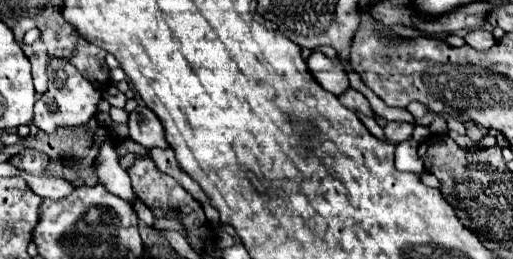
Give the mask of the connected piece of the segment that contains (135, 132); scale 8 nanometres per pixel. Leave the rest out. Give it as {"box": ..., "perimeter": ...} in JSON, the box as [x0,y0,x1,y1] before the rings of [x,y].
{"box":[129,106,169,148],"perimeter":[[[139,106],[135,112],[129,114],[129,138],[145,148],[169,146],[159,118],[147,106]]]}

